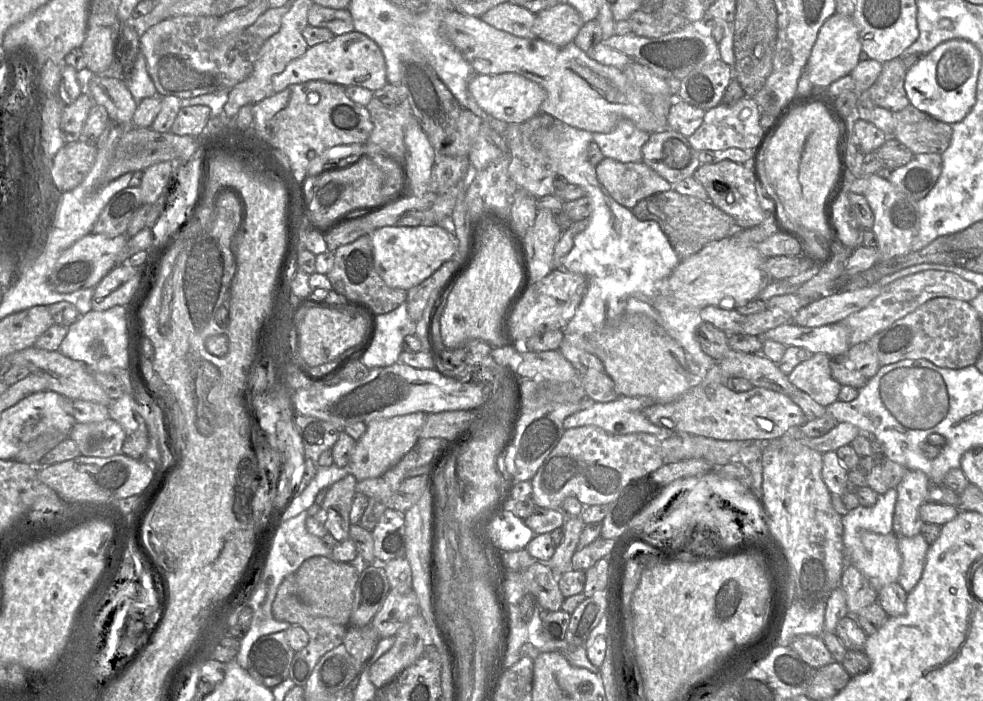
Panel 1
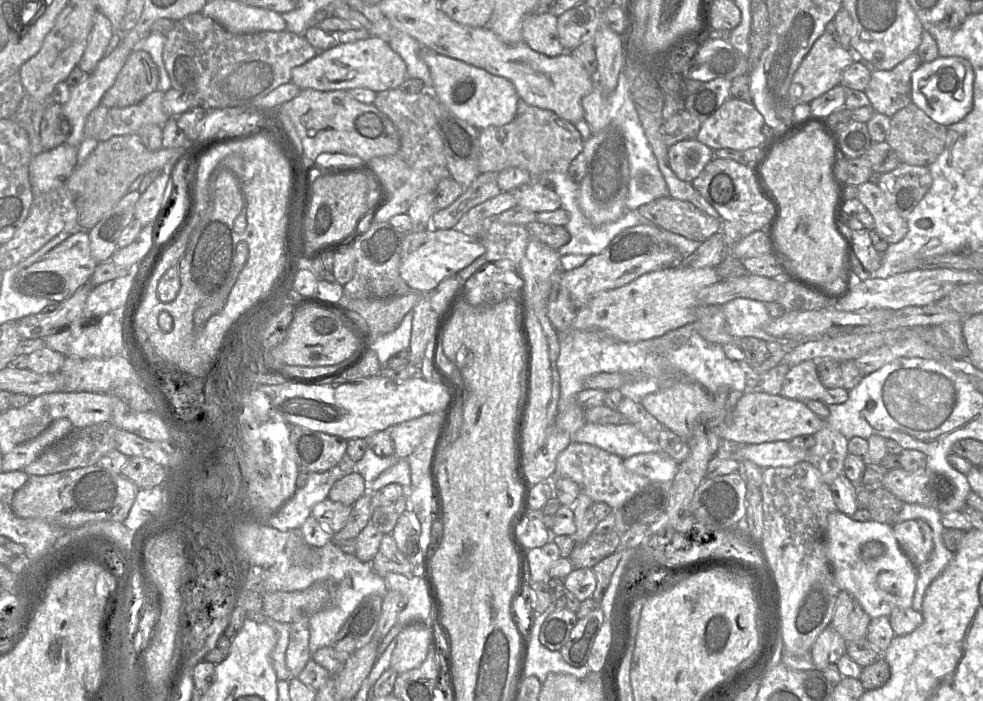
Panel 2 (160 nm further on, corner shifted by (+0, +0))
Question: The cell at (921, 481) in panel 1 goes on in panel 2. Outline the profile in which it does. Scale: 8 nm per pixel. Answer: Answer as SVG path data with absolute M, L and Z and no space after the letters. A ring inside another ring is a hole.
M911 519L892 524L892 531L902 551L916 568L925 564L933 552L933 533L922 519Z

